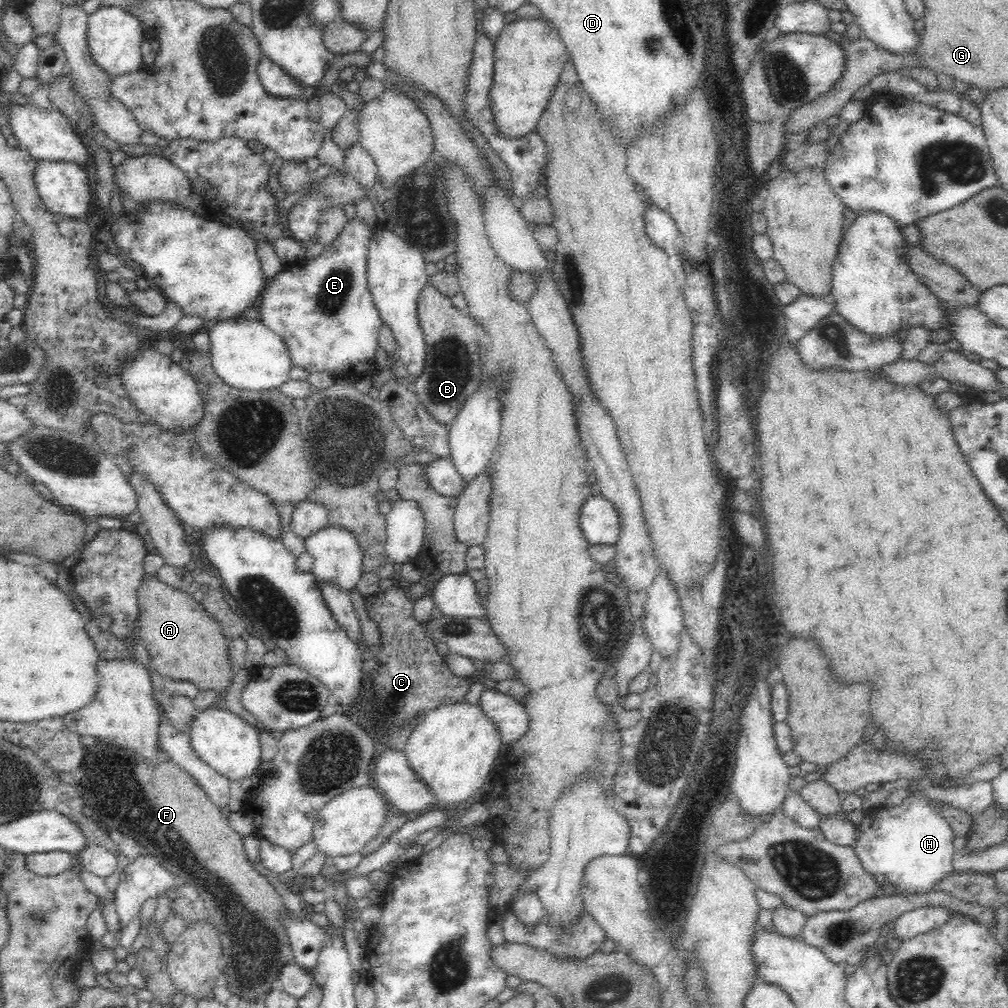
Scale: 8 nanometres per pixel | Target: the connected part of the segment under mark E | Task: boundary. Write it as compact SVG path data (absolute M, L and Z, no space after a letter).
M355 217L347 221L338 238L324 248L318 258L287 265L275 278L266 280L265 290L260 294L258 322L281 337L288 347L292 366L299 366L309 374L324 372L352 382L372 375L383 326L367 284L367 259L372 235L370 228Z

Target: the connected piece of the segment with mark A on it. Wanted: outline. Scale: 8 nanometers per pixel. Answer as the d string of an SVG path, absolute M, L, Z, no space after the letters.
M145 574L136 590L139 636L148 649L153 668L166 679L189 680L199 690L216 690L221 696L236 670L228 661L227 641L216 619L196 602L191 592L168 585L154 574Z

